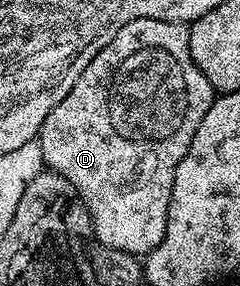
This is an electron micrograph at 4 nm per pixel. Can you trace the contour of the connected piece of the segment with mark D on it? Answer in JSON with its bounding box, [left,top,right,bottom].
[37,18,217,258]

